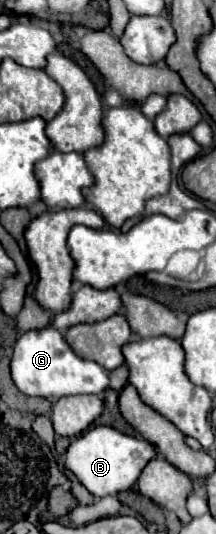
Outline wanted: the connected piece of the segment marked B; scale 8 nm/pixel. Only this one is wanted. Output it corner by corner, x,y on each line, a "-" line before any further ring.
94,426
90,430
86,430
84,434
80,434
68,446
64,466
76,474
76,478
82,482
82,486
94,498
102,498
102,496
130,490
136,484
136,480
138,480
140,472
144,470
144,466
148,464
148,460
152,460
154,456
156,456
154,446
150,442
146,442
144,438
126,436
110,426

